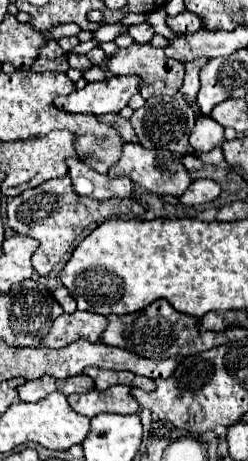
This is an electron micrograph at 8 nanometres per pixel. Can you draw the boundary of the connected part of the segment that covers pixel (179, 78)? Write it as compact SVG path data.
M131 44L125 50L117 50L117 54L109 58L109 70L115 76L137 74L141 78L139 92L145 100L153 96L175 96L183 84L183 62L167 58L161 48L153 48L151 44Z

